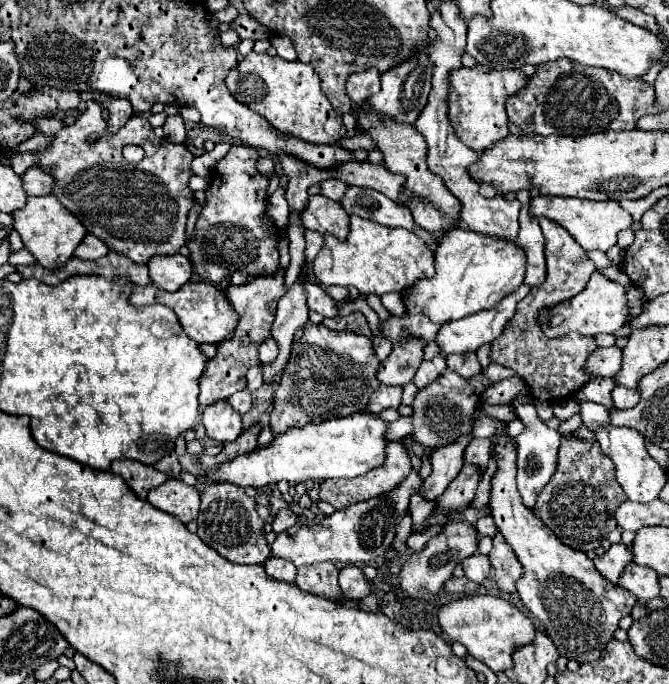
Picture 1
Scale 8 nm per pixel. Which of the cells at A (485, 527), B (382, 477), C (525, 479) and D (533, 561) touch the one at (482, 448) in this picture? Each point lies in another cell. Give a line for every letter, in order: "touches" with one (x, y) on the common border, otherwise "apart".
A: apart
B: apart
C: apart
D: touches (492, 446)

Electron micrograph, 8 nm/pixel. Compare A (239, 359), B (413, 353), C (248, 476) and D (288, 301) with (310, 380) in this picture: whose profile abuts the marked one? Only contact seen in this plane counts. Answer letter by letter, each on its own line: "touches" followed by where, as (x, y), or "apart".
A: apart
B: touches (375, 374)
C: touches (300, 426)
D: touches (292, 343)

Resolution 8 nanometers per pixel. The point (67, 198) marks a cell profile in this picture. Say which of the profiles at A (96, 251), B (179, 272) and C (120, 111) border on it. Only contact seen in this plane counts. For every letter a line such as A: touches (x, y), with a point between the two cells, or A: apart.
A: touches (100, 239)
B: touches (162, 254)
C: touches (119, 128)

